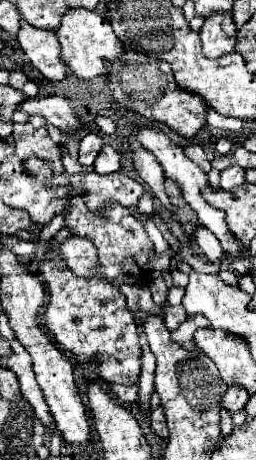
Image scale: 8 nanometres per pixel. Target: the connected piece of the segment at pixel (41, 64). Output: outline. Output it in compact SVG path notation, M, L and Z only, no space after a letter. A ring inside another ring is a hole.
M22 20L18 30L18 42L34 68L38 68L44 78L48 78L50 82L64 80L68 68L62 62L60 44L54 32L34 28L26 20Z

